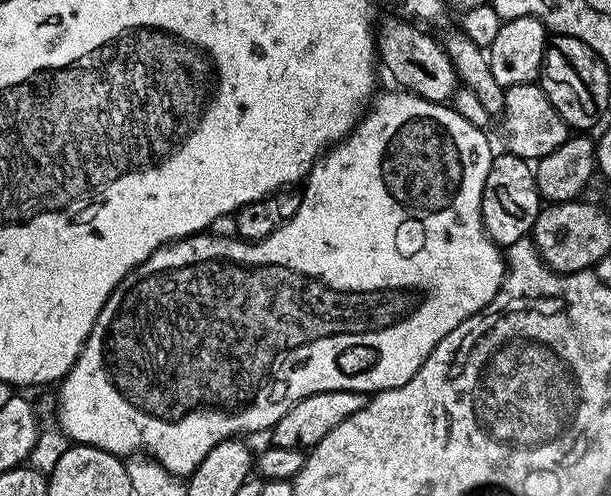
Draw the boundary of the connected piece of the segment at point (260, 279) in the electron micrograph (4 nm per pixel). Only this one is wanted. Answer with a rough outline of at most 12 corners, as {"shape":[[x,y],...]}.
{"shape":[[376,94],[269,237],[158,247],[59,390],[190,477],[497,297],[488,132]]}

